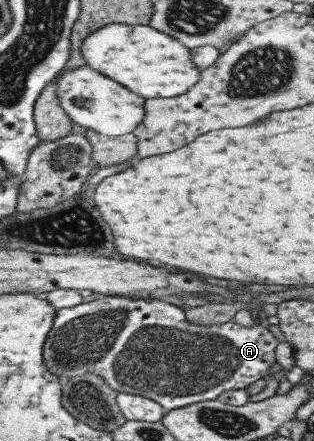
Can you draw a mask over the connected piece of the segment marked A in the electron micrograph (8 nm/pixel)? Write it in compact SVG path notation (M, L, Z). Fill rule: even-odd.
M104 296L100 300L81 303L75 307L68 307L58 310L58 314L54 319L54 327L50 331L50 337L46 341L44 350L44 358L49 369L55 372L61 379L63 377L71 378L75 375L83 375L85 371L100 375L106 379L106 383L119 393L127 393L142 396L161 404L165 411L178 410L181 407L194 406L195 403L209 402L218 400L224 393L231 390L242 390L249 387L255 381L263 379L269 375L271 365L277 361L275 359L275 347L279 345L279 341L275 339L275 335L268 328L259 324L249 327L239 325L239 323L225 322L223 324L203 326L195 325L187 321L185 317L185 309L171 302L168 299L135 299L125 296Z

